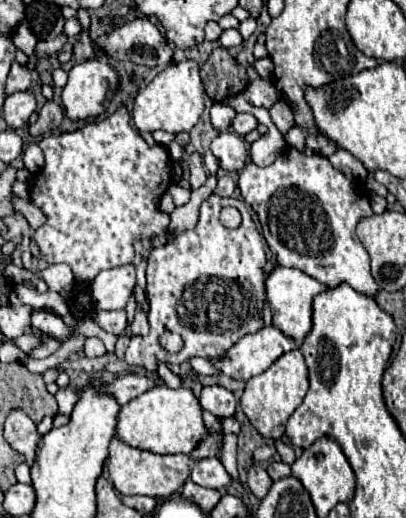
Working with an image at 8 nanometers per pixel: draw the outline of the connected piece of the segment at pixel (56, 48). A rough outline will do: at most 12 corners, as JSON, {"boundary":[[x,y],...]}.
{"boundary":[[65,34],[57,38],[38,40],[34,57],[55,54],[67,42]]}

